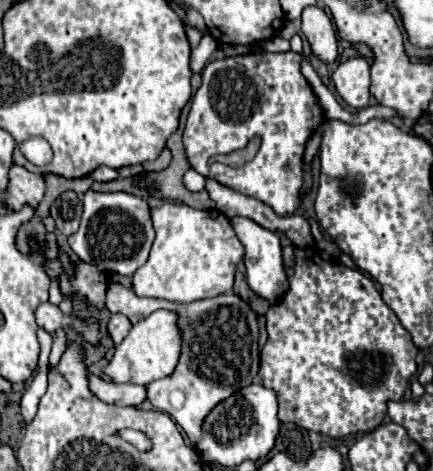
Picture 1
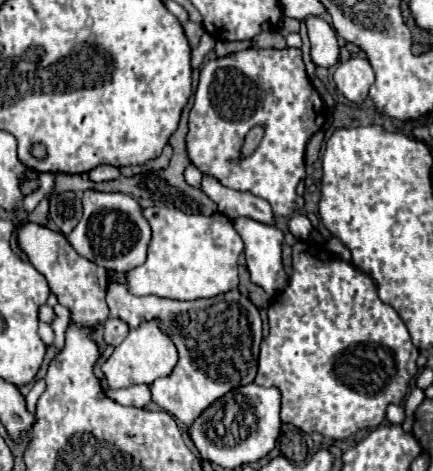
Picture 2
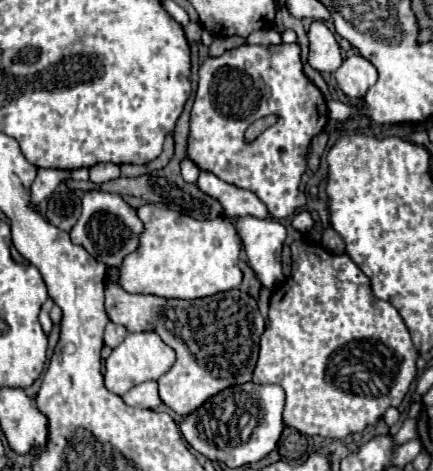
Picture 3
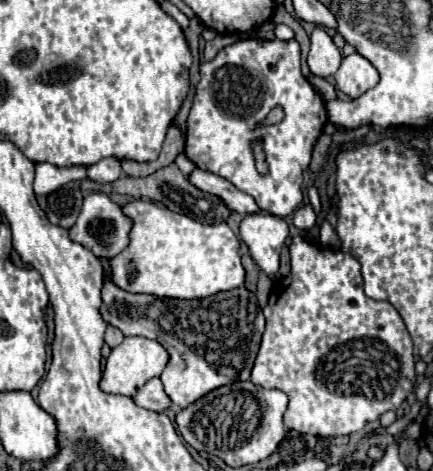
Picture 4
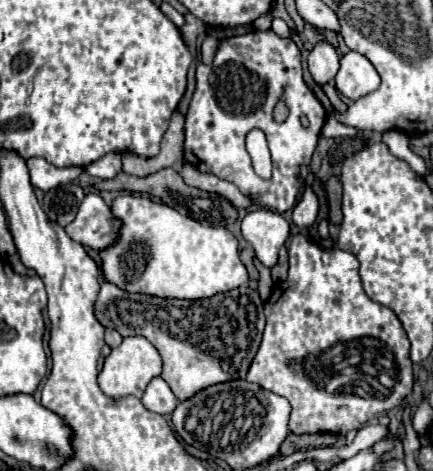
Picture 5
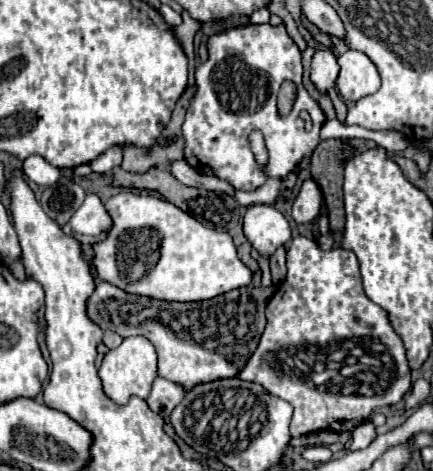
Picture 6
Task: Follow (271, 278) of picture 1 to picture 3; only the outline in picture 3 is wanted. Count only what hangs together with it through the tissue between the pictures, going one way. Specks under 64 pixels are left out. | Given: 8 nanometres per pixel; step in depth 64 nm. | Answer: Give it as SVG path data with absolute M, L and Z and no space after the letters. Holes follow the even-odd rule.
M238 218L238 234L244 242L248 262L254 268L258 280L266 288L274 288L284 282L280 252L286 238L286 228L274 218Z

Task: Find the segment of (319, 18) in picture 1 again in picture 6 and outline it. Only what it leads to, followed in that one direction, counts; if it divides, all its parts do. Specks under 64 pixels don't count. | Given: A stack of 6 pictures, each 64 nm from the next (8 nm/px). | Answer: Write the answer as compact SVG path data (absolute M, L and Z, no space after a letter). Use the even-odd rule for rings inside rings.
M316 50L312 58L312 72L310 72L310 80L316 86L316 90L328 94L328 90L334 88L336 84L338 72L340 66L336 62L336 56L330 50Z

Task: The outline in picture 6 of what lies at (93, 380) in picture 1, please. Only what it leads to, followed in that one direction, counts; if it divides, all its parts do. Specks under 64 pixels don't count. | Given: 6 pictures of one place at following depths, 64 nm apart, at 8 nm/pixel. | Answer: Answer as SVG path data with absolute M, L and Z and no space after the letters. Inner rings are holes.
M156 378L152 392L148 396L148 406L160 414L160 416L170 416L170 412L176 408L176 404L180 404L182 396L184 396L184 388L180 388L180 384L172 384L170 380L164 378Z

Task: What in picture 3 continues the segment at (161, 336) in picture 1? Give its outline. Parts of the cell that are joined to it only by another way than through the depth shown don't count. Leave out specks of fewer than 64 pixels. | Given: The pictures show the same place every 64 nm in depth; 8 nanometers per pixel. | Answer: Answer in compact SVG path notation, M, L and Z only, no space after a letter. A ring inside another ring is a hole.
M140 332L140 334L128 334L124 342L112 350L112 354L106 360L104 366L104 386L118 396L124 396L124 392L132 390L134 386L146 382L146 380L158 380L172 364L176 356L170 346L166 346L156 332Z

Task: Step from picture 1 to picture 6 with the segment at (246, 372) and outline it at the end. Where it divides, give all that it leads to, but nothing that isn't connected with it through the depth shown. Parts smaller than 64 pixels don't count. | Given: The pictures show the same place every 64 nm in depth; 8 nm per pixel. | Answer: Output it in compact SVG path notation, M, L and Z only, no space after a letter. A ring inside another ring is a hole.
M98 282L96 292L88 298L88 318L122 338L146 336L158 354L158 376L192 388L202 382L232 378L244 368L264 332L264 308L272 294L274 286L244 286L204 302L162 302Z

